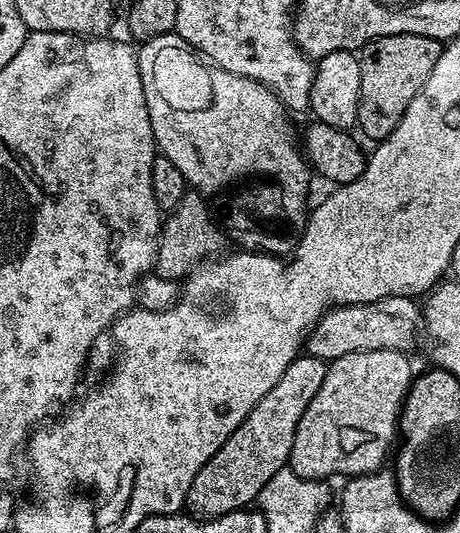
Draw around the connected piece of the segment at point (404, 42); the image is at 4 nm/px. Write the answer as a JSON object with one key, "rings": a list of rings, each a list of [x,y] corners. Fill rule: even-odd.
{"rings":[[[391,34],[387,38],[375,38],[364,48],[360,49],[362,82],[358,92],[358,108],[356,127],[361,128],[360,135],[372,142],[386,140],[399,126],[399,122],[405,117],[407,106],[411,106],[411,98],[423,90],[423,82],[431,78],[431,70],[435,70],[435,62],[439,62],[442,41],[435,38],[419,38],[419,34]]]}

